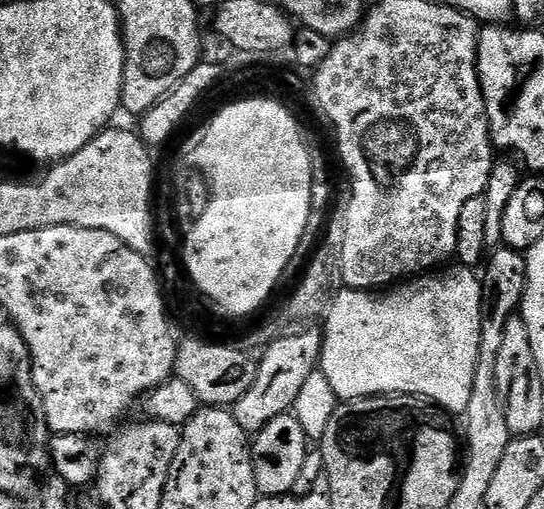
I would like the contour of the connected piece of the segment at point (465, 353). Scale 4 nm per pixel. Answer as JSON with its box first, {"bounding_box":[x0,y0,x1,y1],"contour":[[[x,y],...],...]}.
{"bounding_box":[319,267,483,415],"contour":[[[445,267],[440,271],[430,272],[428,275],[418,275],[412,279],[406,280],[404,283],[398,284],[396,287],[386,288],[384,291],[366,291],[364,289],[350,289],[348,287],[342,288],[340,292],[334,296],[328,310],[327,316],[324,318],[325,325],[323,324],[323,336],[321,338],[321,360],[319,362],[320,372],[331,383],[331,387],[335,391],[335,395],[338,399],[344,399],[345,401],[355,401],[359,397],[379,397],[382,395],[412,395],[415,397],[426,398],[438,405],[442,409],[448,411],[453,415],[464,414],[465,408],[469,405],[471,399],[471,387],[473,386],[473,380],[475,379],[475,371],[477,370],[477,356],[479,355],[479,343],[481,342],[481,286],[483,284],[482,278],[477,277],[472,268],[469,267],[456,267],[457,269],[449,269],[453,267]]]}

